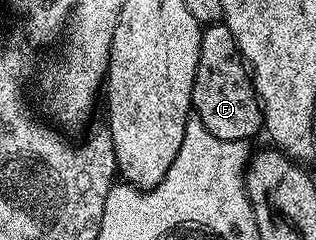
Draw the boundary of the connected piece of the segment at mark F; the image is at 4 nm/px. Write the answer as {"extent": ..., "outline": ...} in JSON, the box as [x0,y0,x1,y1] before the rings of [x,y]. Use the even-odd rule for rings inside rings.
{"extent":[192,23,263,142],"outline":[[[223,23],[206,25],[201,31],[199,43],[199,67],[195,71],[195,83],[193,84],[193,107],[192,112],[215,135],[215,139],[227,139],[228,141],[248,142],[263,129],[261,116],[261,103],[257,100],[257,93],[253,89],[253,79],[246,66],[244,57],[237,49],[235,39],[231,31]]]}

